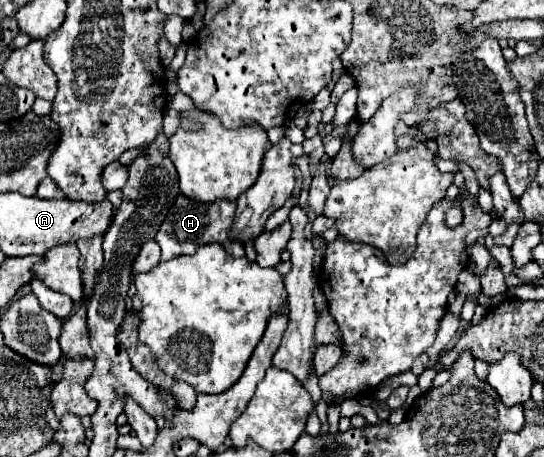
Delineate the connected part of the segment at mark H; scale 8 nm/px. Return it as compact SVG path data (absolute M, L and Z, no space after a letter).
M177 197L173 207L169 209L161 229L155 235L155 241L159 243L159 247L163 251L161 259L165 261L171 257L177 257L177 255L193 255L193 251L201 243L209 243L209 241L223 243L227 247L227 251L233 255L245 255L243 243L229 239L233 215L235 215L235 201L229 201L229 199L217 199L213 203L199 203L189 197Z

